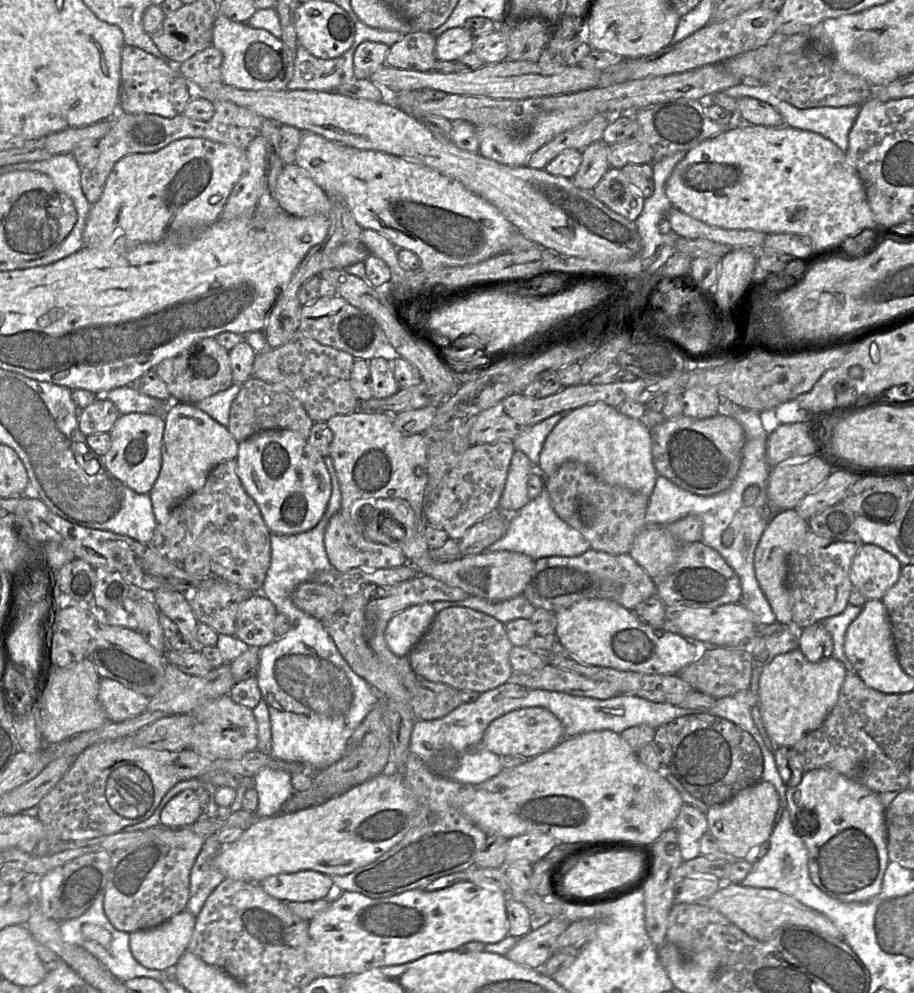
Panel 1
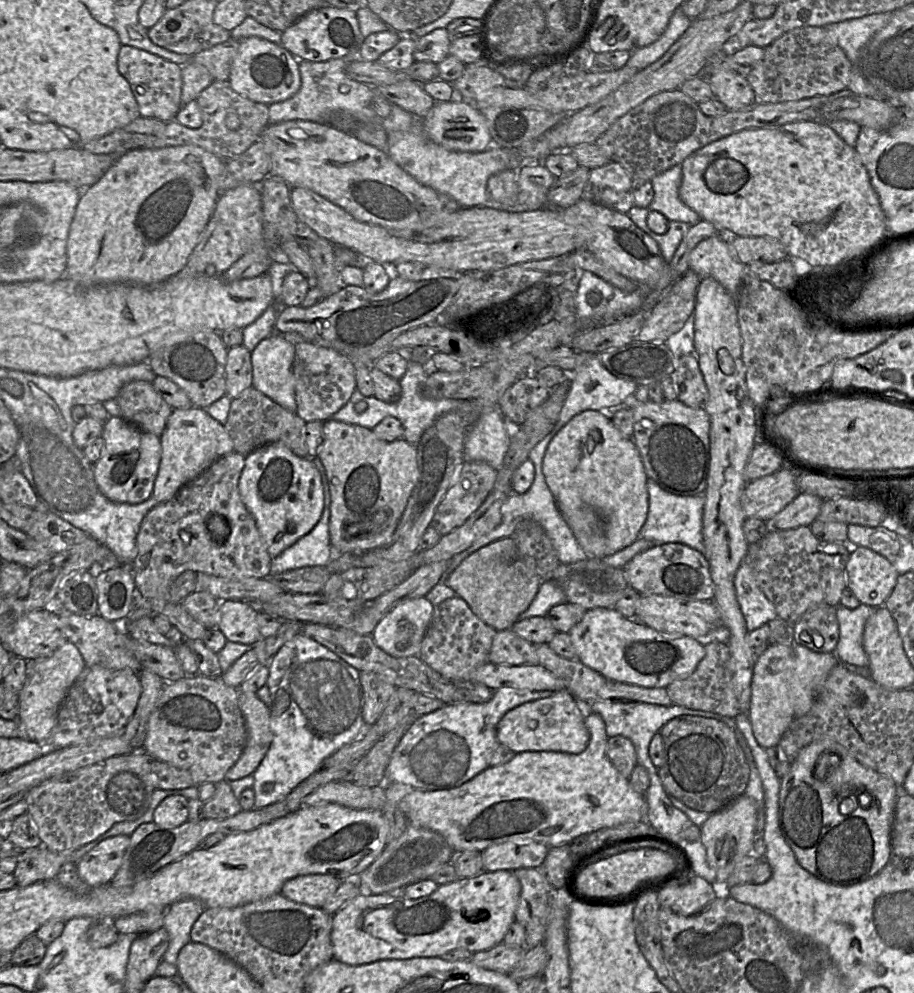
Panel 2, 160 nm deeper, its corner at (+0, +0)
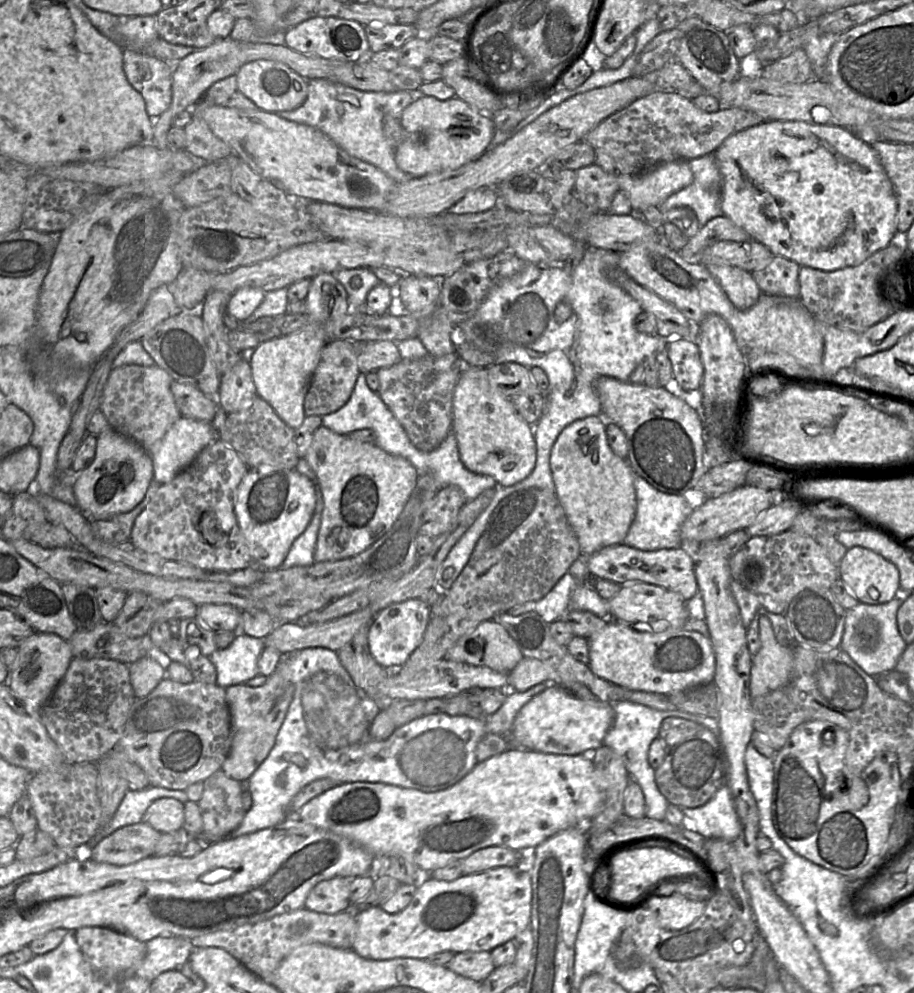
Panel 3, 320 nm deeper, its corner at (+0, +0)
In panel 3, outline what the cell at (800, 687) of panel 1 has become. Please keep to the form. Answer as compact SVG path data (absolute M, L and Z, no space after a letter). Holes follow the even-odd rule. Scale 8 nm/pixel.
M764 615L759 620L761 648L753 656L749 691L751 699L778 689L789 680L793 667L792 647L780 645L770 620Z

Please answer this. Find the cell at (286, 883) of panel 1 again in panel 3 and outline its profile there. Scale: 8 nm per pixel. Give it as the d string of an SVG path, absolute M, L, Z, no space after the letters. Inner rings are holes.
M333 877L319 882L309 892L304 908L324 914L347 911L350 906L351 879Z

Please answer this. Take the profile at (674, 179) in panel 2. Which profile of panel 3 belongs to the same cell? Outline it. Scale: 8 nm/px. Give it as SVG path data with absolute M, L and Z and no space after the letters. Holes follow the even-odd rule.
M714 154L688 161L693 172L693 183L672 194L658 206L662 214L671 209L688 207L695 212L700 228L719 216L722 211L722 178Z

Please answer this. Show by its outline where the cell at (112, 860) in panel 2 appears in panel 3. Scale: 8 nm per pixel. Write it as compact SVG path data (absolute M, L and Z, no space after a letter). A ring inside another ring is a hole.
M144 821L122 827L90 850L90 858L116 866L134 864L153 855L161 833Z

